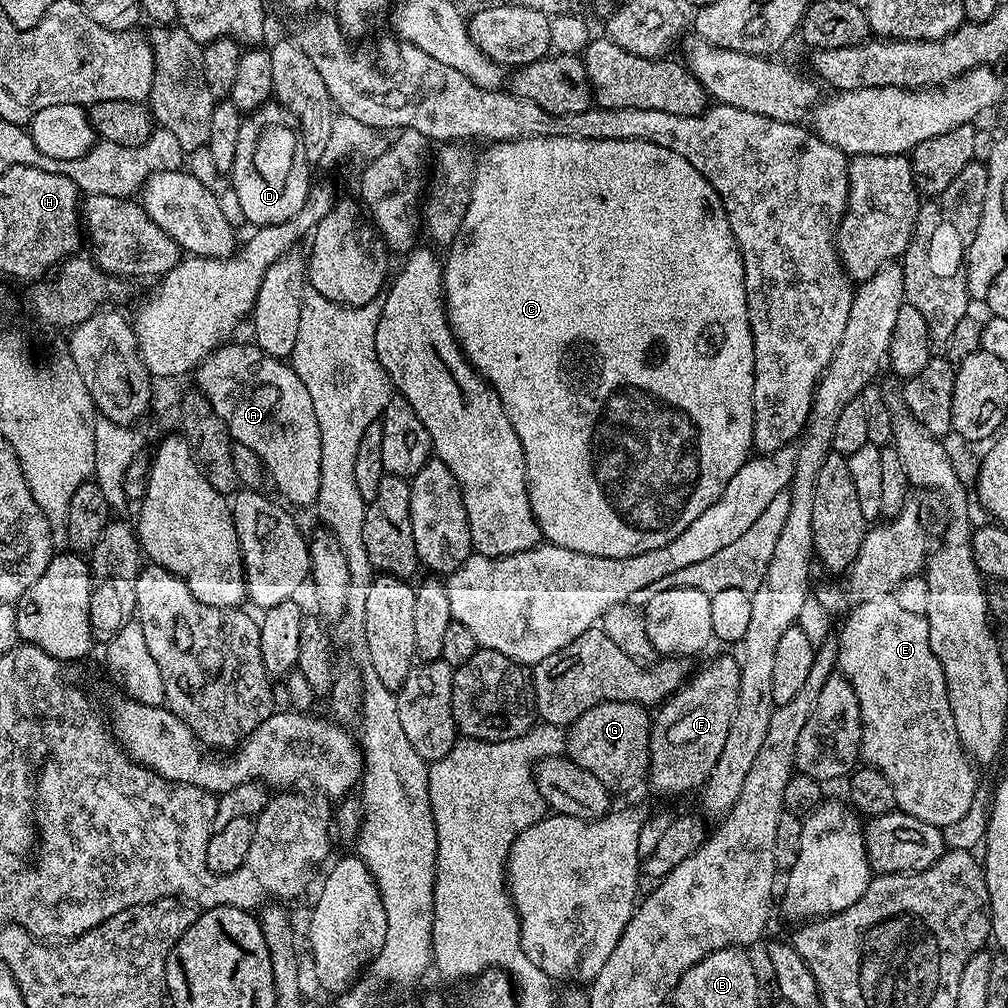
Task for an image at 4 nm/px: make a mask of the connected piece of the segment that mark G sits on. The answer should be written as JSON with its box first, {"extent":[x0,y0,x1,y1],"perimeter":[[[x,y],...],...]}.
{"extent":[566,702,652,793],"perimeter":[[[602,702],[582,714],[566,732],[566,748],[578,766],[590,770],[608,787],[609,793],[628,792],[648,775],[648,739],[652,733],[650,712],[645,705]]]}

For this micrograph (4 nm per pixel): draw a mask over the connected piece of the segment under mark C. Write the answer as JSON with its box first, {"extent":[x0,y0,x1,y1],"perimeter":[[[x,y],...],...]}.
{"extent":[442,136,754,558],"perimeter":[[[527,136],[527,137],[526,137],[526,138],[522,138],[522,139],[521,139],[521,140],[498,140],[498,141],[495,141],[495,142],[492,142],[492,143],[489,143],[489,144],[488,144],[488,145],[487,145],[487,147],[485,147],[485,148],[488,148],[488,149],[486,149],[486,150],[485,150],[485,152],[484,152],[484,153],[482,153],[482,154],[481,154],[481,156],[478,156],[478,159],[477,159],[477,160],[476,160],[476,161],[475,161],[475,164],[474,164],[474,175],[473,175],[473,177],[472,177],[472,197],[471,197],[471,198],[470,198],[470,202],[469,202],[469,203],[468,203],[468,209],[467,209],[467,210],[466,210],[466,214],[465,214],[465,215],[464,215],[464,217],[463,217],[463,218],[462,218],[462,226],[461,226],[461,227],[460,227],[460,229],[459,229],[459,230],[458,230],[458,234],[457,234],[457,235],[456,235],[456,237],[454,237],[454,239],[452,239],[452,242],[451,242],[451,244],[449,244],[449,245],[447,245],[447,248],[446,248],[446,252],[448,252],[448,257],[447,257],[447,256],[446,256],[446,255],[445,255],[445,256],[444,256],[444,257],[443,257],[443,260],[442,260],[442,267],[443,267],[443,270],[444,270],[444,306],[445,306],[445,308],[447,308],[447,309],[448,309],[448,325],[449,325],[449,326],[450,326],[450,327],[452,327],[452,332],[453,332],[453,334],[455,334],[455,335],[456,335],[456,341],[458,341],[458,343],[460,343],[460,349],[462,349],[462,350],[463,350],[463,352],[464,352],[464,356],[465,356],[465,358],[467,358],[467,360],[468,360],[468,362],[469,362],[469,364],[471,364],[471,365],[472,365],[472,367],[473,367],[473,368],[475,368],[475,369],[476,369],[476,371],[477,371],[477,372],[479,372],[479,374],[480,374],[480,377],[482,377],[482,379],[483,379],[483,380],[484,380],[484,381],[485,381],[485,382],[486,382],[486,383],[488,383],[488,384],[489,384],[489,385],[490,385],[490,386],[491,386],[491,387],[492,387],[492,388],[493,388],[493,389],[494,389],[494,390],[495,390],[495,392],[496,392],[496,393],[497,393],[497,394],[498,394],[498,398],[499,398],[499,399],[500,399],[500,401],[501,401],[501,402],[502,402],[502,406],[503,406],[503,407],[504,407],[504,409],[505,409],[505,410],[506,410],[506,414],[507,414],[507,415],[508,415],[508,417],[509,417],[509,418],[510,418],[510,426],[514,426],[514,434],[518,434],[518,442],[522,442],[522,450],[523,450],[523,451],[524,451],[524,457],[525,457],[525,458],[526,458],[526,478],[527,478],[527,479],[528,479],[528,497],[529,497],[529,498],[530,498],[530,506],[531,506],[531,507],[532,507],[532,513],[533,513],[533,514],[534,514],[534,518],[535,518],[535,519],[536,519],[536,524],[537,524],[537,526],[539,526],[539,528],[540,528],[540,534],[541,534],[541,537],[543,537],[543,539],[544,539],[544,540],[545,540],[545,541],[547,541],[547,543],[549,543],[549,544],[557,544],[557,545],[558,545],[558,546],[562,546],[562,547],[563,547],[563,548],[565,548],[565,549],[566,549],[566,550],[574,550],[574,551],[575,551],[575,552],[581,552],[581,553],[582,553],[582,554],[590,554],[590,555],[591,555],[591,556],[597,556],[597,557],[598,557],[598,558],[630,558],[630,557],[631,557],[631,556],[641,556],[641,555],[642,555],[642,554],[646,554],[646,550],[658,550],[658,546],[666,546],[666,542],[670,542],[670,541],[671,541],[671,540],[673,540],[673,539],[674,539],[674,538],[678,538],[678,534],[682,534],[682,530],[686,530],[686,529],[687,529],[687,528],[688,528],[688,527],[689,527],[689,526],[690,526],[690,522],[694,522],[694,518],[698,518],[698,514],[702,514],[702,513],[703,513],[703,512],[704,512],[704,511],[705,511],[705,510],[707,510],[707,508],[708,508],[708,507],[710,507],[710,506],[711,506],[711,504],[713,504],[713,502],[715,502],[715,501],[716,501],[716,499],[717,499],[717,498],[718,498],[718,497],[720,497],[720,495],[721,495],[721,494],[722,494],[722,490],[723,490],[723,489],[724,489],[724,487],[725,487],[725,486],[726,486],[726,482],[730,482],[730,478],[734,478],[734,474],[738,474],[738,470],[739,470],[739,469],[740,469],[740,468],[741,468],[741,467],[742,467],[742,466],[743,466],[743,464],[744,464],[744,463],[746,463],[746,461],[748,461],[748,459],[750,459],[750,453],[751,453],[751,452],[752,452],[752,451],[753,451],[753,446],[752,446],[752,435],[753,435],[753,434],[754,434],[754,338],[753,338],[753,337],[752,337],[752,331],[751,331],[751,330],[750,330],[750,322],[749,322],[749,321],[748,321],[748,311],[747,311],[747,310],[746,310],[746,282],[745,282],[745,281],[744,281],[744,263],[743,263],[743,262],[742,262],[742,254],[741,254],[741,253],[740,253],[740,247],[738,247],[738,246],[737,246],[737,244],[736,244],[736,239],[735,239],[735,238],[734,238],[734,234],[733,234],[733,233],[732,233],[732,231],[731,231],[731,230],[730,230],[730,222],[729,222],[729,221],[728,221],[728,219],[727,219],[727,218],[726,218],[726,210],[725,210],[725,209],[724,209],[724,207],[723,207],[723,206],[722,206],[722,202],[721,202],[721,201],[720,201],[720,199],[719,199],[719,198],[718,198],[718,194],[717,194],[717,193],[716,193],[716,191],[715,191],[715,190],[714,190],[714,186],[710,186],[710,182],[706,182],[706,178],[702,178],[702,174],[698,174],[698,170],[694,170],[694,166],[690,166],[690,162],[686,162],[686,158],[682,158],[682,154],[674,154],[674,150],[666,150],[666,146],[658,146],[658,145],[657,145],[657,144],[655,144],[655,143],[654,143],[654,141],[652,141],[652,140],[595,140],[595,139],[594,139],[594,138],[574,138],[574,137],[573,137],[573,136]]]}

